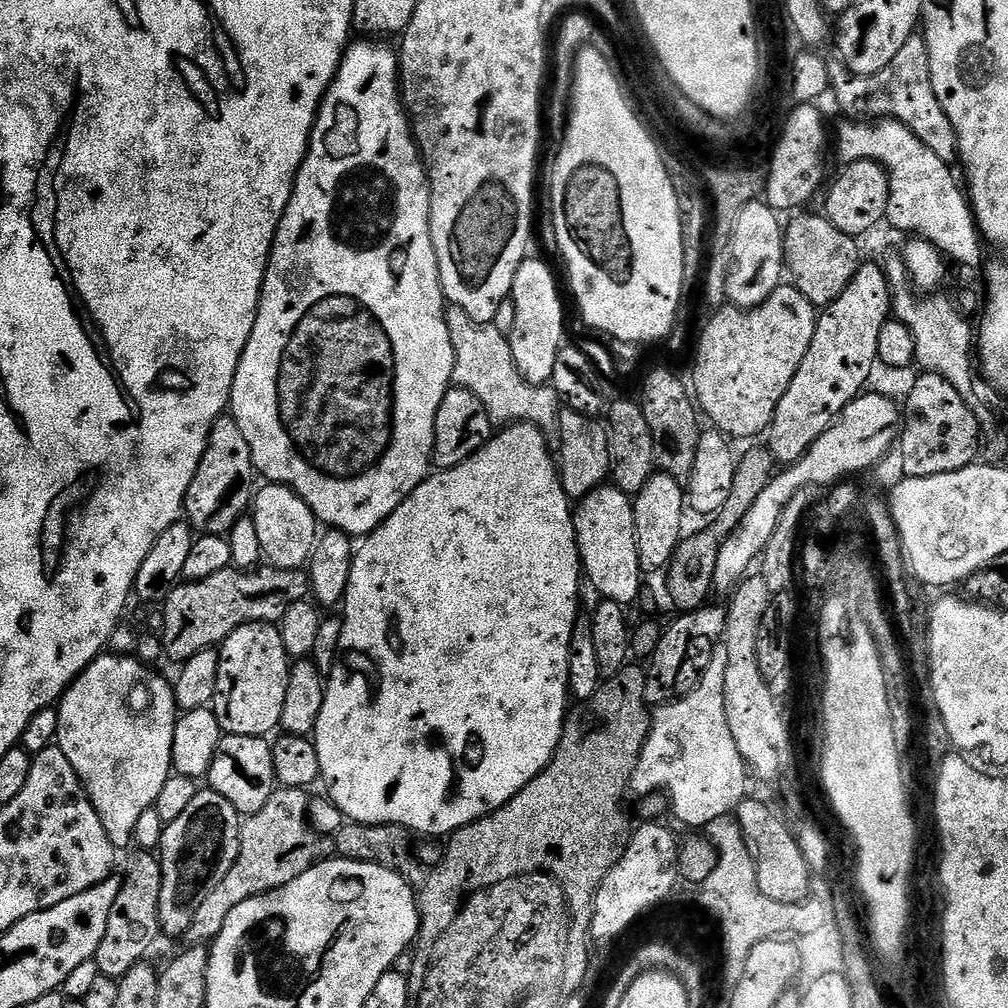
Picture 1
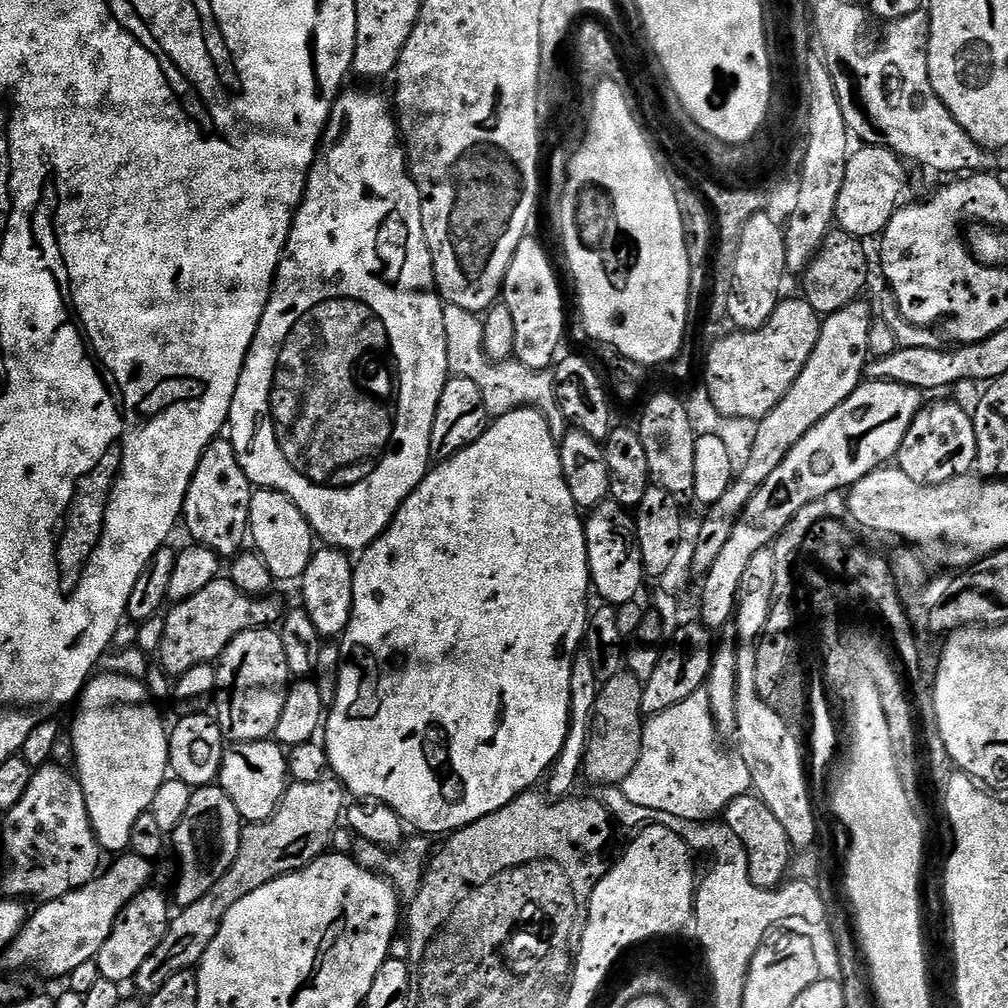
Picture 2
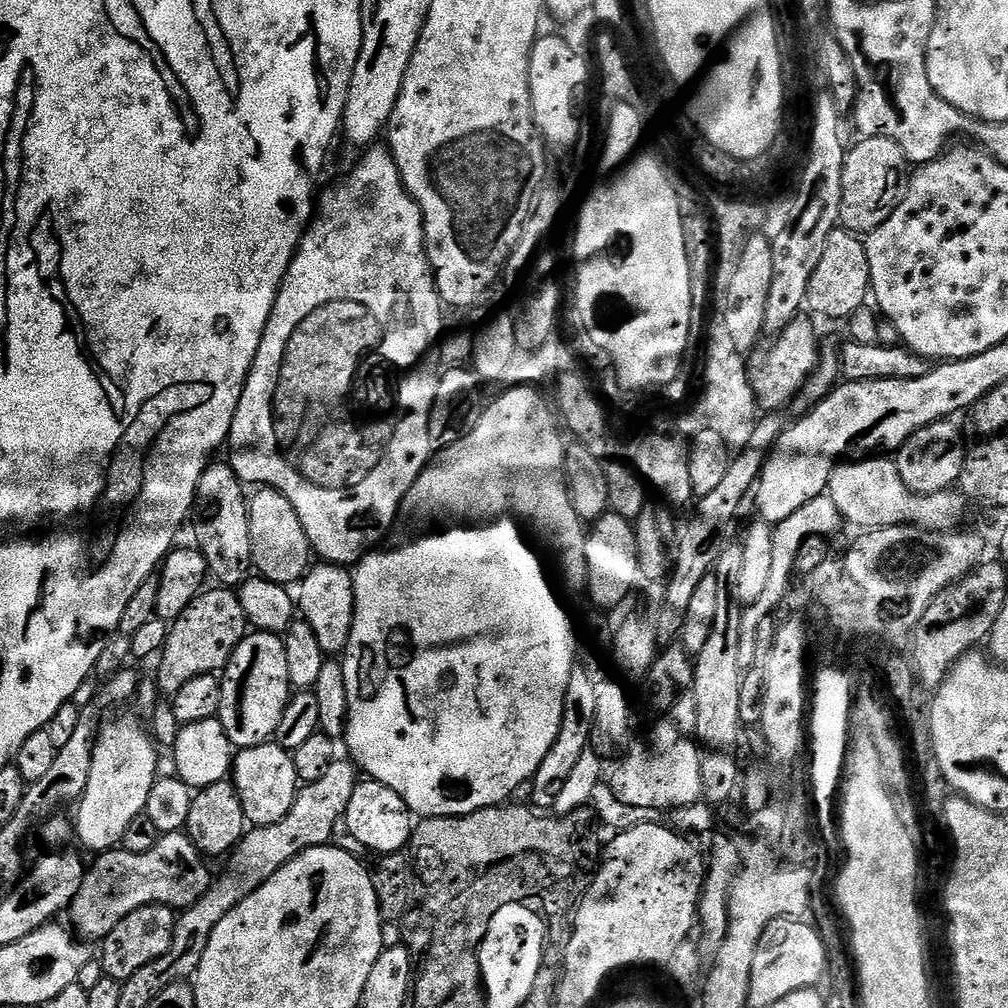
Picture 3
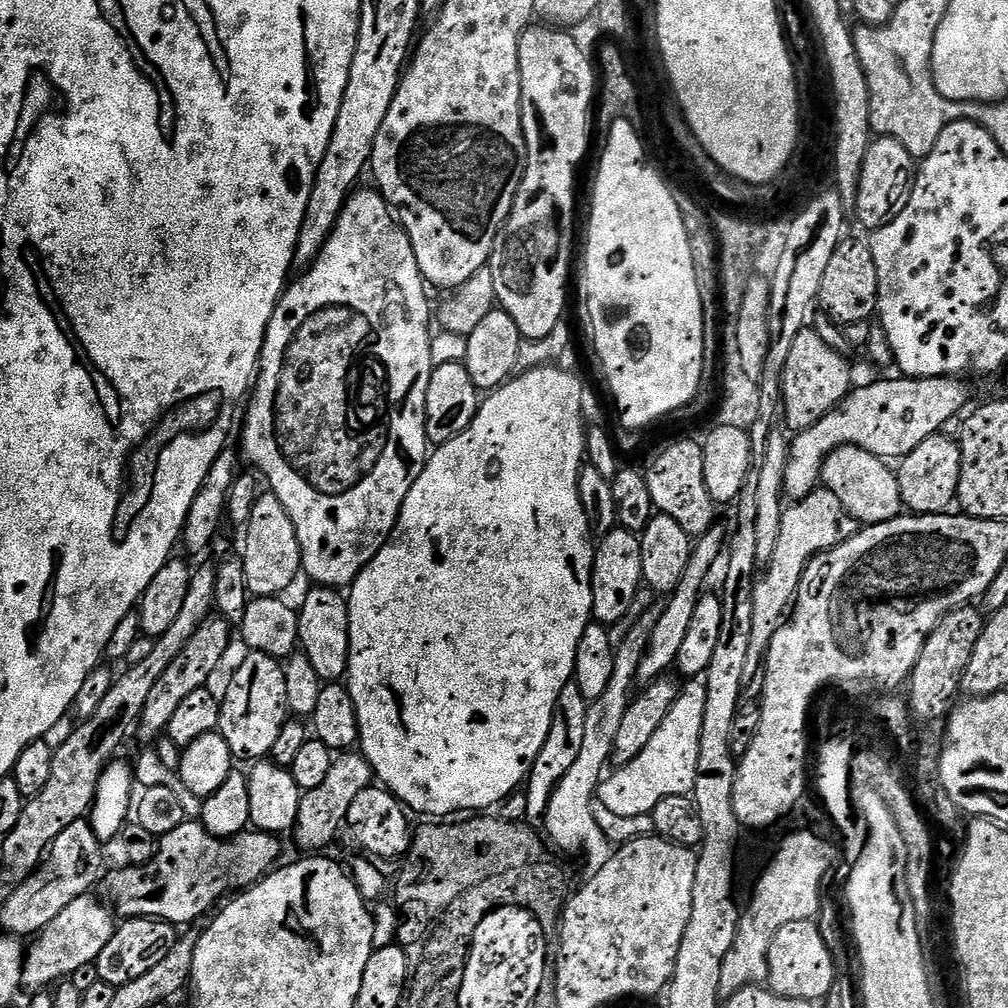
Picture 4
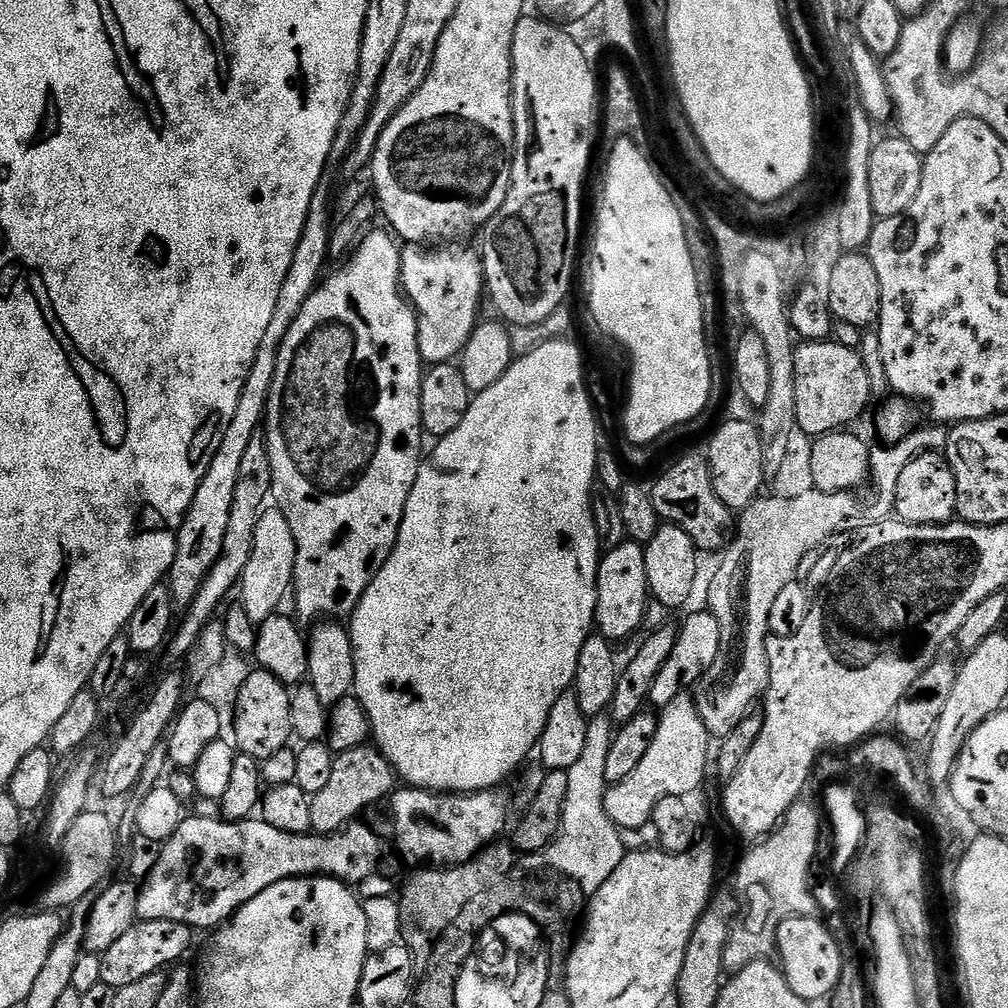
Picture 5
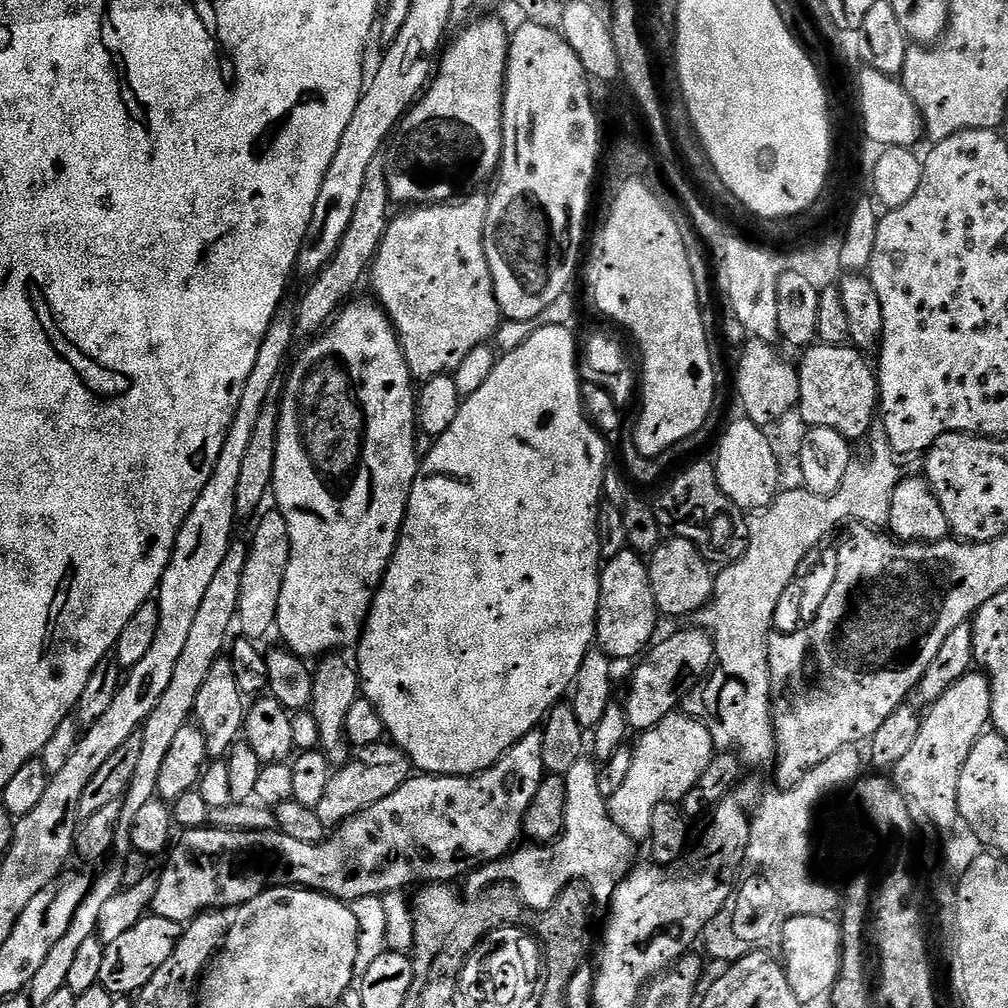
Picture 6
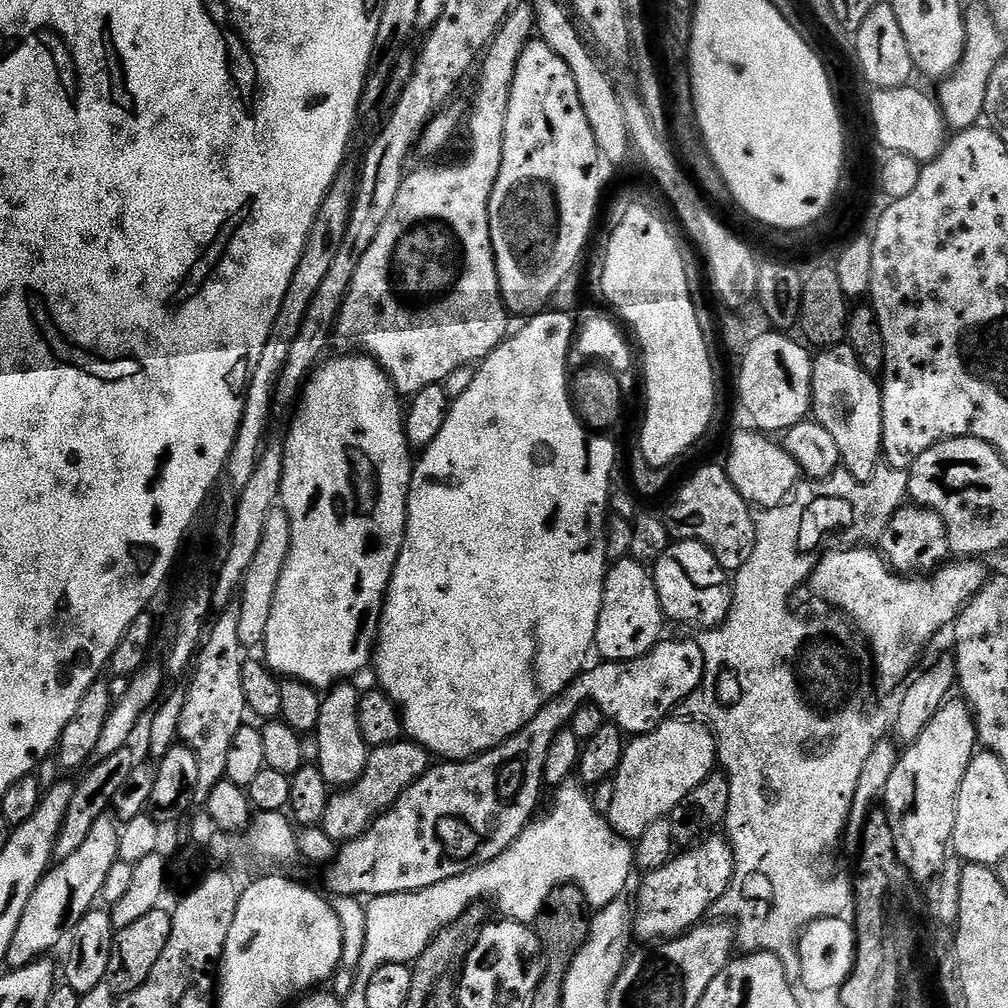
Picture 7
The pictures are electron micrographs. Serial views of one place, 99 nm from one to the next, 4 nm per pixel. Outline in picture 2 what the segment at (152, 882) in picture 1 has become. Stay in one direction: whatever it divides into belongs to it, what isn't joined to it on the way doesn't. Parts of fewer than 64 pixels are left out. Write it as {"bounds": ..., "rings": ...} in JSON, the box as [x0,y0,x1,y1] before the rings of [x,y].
{"bounds":[94,886,170,985],"rings":[[[149,886],[141,890],[136,897],[128,903],[118,914],[106,942],[98,950],[94,963],[100,971],[101,980],[109,980],[118,985],[123,985],[124,980],[131,981],[136,975],[138,966],[158,950],[162,938],[166,934],[170,923],[170,900],[156,889]]]}

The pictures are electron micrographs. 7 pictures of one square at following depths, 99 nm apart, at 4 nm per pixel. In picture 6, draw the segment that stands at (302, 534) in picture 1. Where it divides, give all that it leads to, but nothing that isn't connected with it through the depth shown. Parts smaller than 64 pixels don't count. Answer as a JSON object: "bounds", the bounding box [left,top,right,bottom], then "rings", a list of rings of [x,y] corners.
{"bounds":[236,510,290,642],"rings":[[[279,510],[271,511],[265,511],[255,521],[256,529],[252,532],[246,566],[242,570],[240,605],[236,611],[238,628],[253,642],[260,642],[268,631],[271,633],[275,629],[278,598],[282,598],[282,578],[286,578],[286,566],[290,562],[290,530],[286,526],[286,518],[282,518]]]}

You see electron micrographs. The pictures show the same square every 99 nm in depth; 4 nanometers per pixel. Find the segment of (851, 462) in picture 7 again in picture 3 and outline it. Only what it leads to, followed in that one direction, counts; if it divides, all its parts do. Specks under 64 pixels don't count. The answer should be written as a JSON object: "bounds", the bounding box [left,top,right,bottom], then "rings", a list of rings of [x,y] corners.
{"bounds":[747,318,822,413],"rings":[[[797,318],[786,326],[784,332],[775,337],[772,352],[760,356],[747,365],[748,380],[756,395],[756,403],[767,413],[775,413],[776,408],[784,408],[792,399],[804,391],[804,384],[818,367],[822,355],[822,344],[816,341],[816,328],[810,321]]]}

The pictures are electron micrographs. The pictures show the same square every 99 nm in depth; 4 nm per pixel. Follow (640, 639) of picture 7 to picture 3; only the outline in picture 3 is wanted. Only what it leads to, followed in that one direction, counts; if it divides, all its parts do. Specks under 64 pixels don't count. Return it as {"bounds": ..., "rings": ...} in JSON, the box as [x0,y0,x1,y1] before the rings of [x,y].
{"bounds":[586,510,641,609],"rings":[[[611,510],[599,516],[591,525],[587,533],[588,545],[586,546],[586,558],[588,559],[587,595],[592,595],[592,600],[597,604],[597,609],[616,608],[636,588],[636,583],[641,583],[640,563],[638,562],[638,542],[636,541],[636,529],[633,521],[622,518],[617,512]]]}

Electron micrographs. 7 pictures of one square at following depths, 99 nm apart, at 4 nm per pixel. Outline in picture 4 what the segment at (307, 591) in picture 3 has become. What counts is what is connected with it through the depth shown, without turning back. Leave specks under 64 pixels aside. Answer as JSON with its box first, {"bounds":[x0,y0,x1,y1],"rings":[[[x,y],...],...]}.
{"bounds":[298,586,350,682],"rings":[[[316,586],[311,590],[313,592],[305,598],[304,605],[298,608],[299,647],[310,658],[321,682],[340,682],[347,677],[350,658],[348,601],[335,588]]]}

